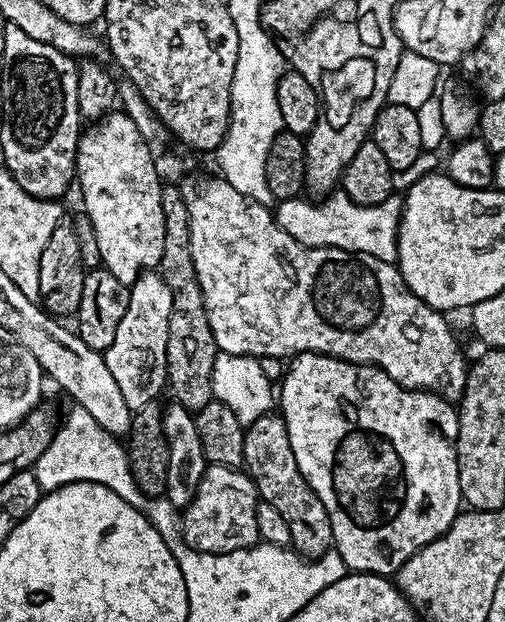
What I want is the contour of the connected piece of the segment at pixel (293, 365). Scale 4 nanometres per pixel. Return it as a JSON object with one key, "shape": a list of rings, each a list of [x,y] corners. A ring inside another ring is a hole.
{"shape":[[[300,352],[287,361],[283,379],[278,384],[278,412],[284,417],[290,434],[290,450],[294,450],[294,462],[302,470],[302,478],[318,494],[326,514],[330,518],[334,551],[342,554],[345,569],[354,572],[373,572],[379,576],[395,577],[397,570],[408,561],[422,546],[434,542],[455,522],[462,511],[462,497],[458,482],[458,458],[456,457],[456,439],[460,417],[457,409],[443,396],[434,392],[425,392],[418,388],[404,388],[390,374],[386,374],[374,364],[355,364],[349,360],[339,360],[317,352]]]}

